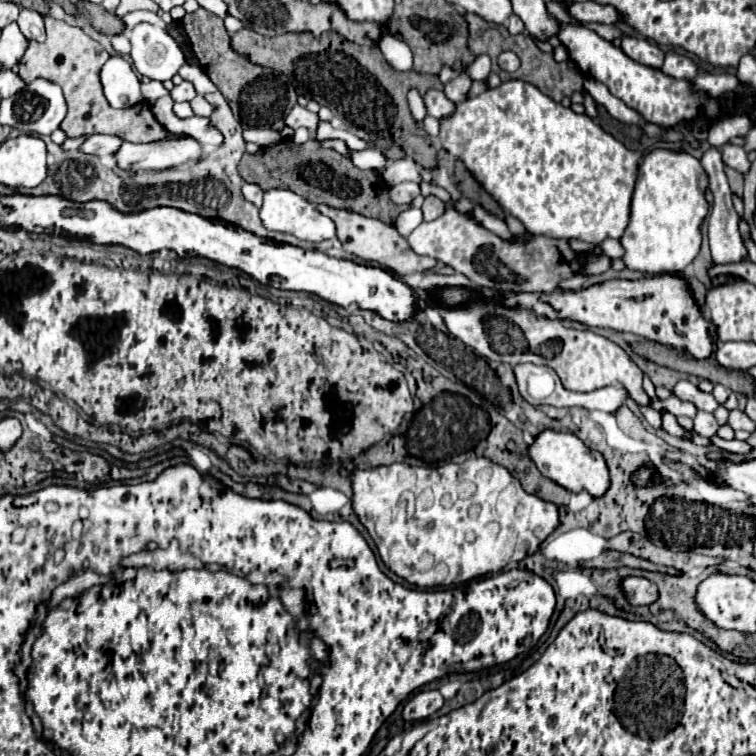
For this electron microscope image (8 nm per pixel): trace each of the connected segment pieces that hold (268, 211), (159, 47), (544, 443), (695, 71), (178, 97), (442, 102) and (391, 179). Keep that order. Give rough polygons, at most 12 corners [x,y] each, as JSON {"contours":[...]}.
{"contours":[[[267,190],[267,230],[299,240],[335,238],[335,224],[291,190]],[[165,28],[129,34],[135,72],[171,80],[185,62]],[[545,430],[529,456],[545,478],[601,498],[605,458],[575,434]],[[667,52],[661,70],[687,80],[701,74],[691,58]],[[185,80],[171,90],[173,102],[191,102],[195,92]],[[441,90],[425,92],[427,114],[437,120],[451,116],[455,104]],[[405,156],[389,162],[383,180],[389,186],[421,182],[415,162]]]}

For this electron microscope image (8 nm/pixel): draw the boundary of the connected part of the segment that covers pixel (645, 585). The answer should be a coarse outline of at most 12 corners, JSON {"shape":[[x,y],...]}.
{"shape":[[625,576],[621,590],[631,606],[653,604],[653,582]]}

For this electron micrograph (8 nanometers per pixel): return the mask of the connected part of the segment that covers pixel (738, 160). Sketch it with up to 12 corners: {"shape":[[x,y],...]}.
{"shape":[[723,146],[723,164],[745,174],[747,154],[741,146]]}

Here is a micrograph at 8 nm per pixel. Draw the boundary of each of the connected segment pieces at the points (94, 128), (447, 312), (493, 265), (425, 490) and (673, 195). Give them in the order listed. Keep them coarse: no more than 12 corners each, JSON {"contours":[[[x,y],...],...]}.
{"contours":[[[47,18],[45,42],[19,62],[25,84],[61,84],[67,138],[185,138],[149,104],[113,108],[99,70],[109,58],[81,28]],[[491,298],[435,306],[449,332],[483,358],[549,366],[565,388],[621,382],[638,406],[643,373],[615,342]],[[447,204],[411,250],[483,290],[557,292],[581,272],[567,240],[505,242]],[[487,458],[351,474],[383,564],[421,588],[535,554],[557,504]],[[691,154],[643,158],[627,270],[685,270],[701,246],[707,176]]]}

